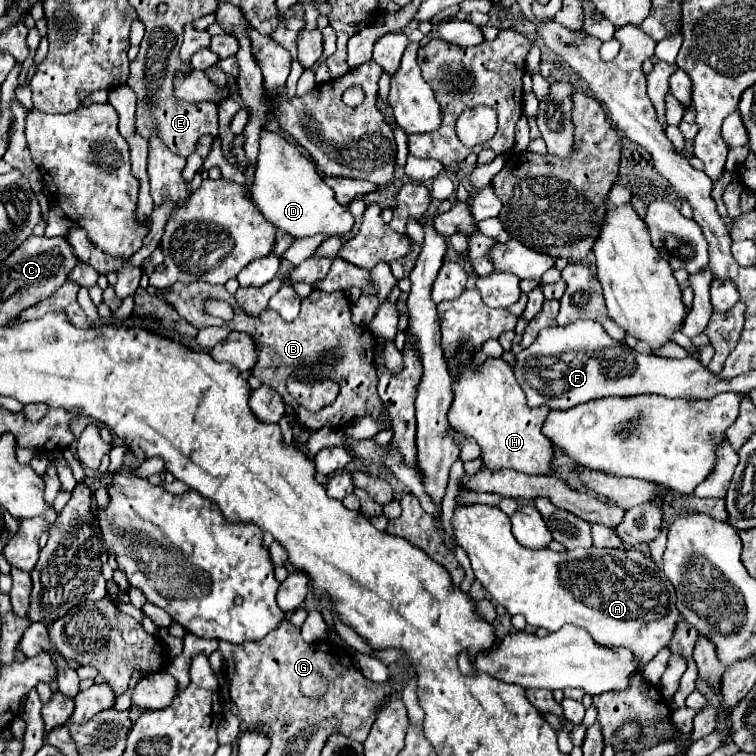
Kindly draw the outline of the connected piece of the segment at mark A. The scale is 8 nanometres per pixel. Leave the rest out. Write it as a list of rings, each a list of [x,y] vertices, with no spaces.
[[[488,504],[456,506],[452,516],[452,532],[456,544],[466,552],[476,580],[488,590],[488,594],[498,604],[502,604],[508,610],[510,616],[522,614],[530,626],[546,628],[548,632],[556,632],[564,624],[580,626],[588,630],[590,636],[602,646],[630,648],[642,666],[648,664],[664,646],[670,644],[676,620],[680,618],[680,612],[676,608],[676,592],[674,586],[664,576],[664,572],[644,552],[634,548],[602,550],[594,546],[588,550],[576,548],[564,552],[532,550],[532,548],[546,548],[552,536],[540,512],[536,512],[536,508],[530,504],[520,504],[510,518],[500,508]]]

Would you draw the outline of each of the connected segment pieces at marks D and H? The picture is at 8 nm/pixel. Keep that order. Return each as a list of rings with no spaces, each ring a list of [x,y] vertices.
[[[264,130],[260,134],[260,150],[254,168],[254,180],[250,184],[252,202],[278,230],[294,238],[314,236],[320,232],[328,236],[344,236],[352,230],[352,214],[334,200],[334,190],[324,184],[314,162],[304,156],[298,146]]]
[[[456,356],[456,376],[452,384],[452,408],[448,422],[464,436],[470,436],[482,448],[484,466],[490,470],[520,470],[524,474],[552,474],[552,442],[542,434],[542,424],[550,412],[548,406],[528,408],[522,388],[516,384],[512,366],[502,358],[486,358],[482,366],[462,364]]]

